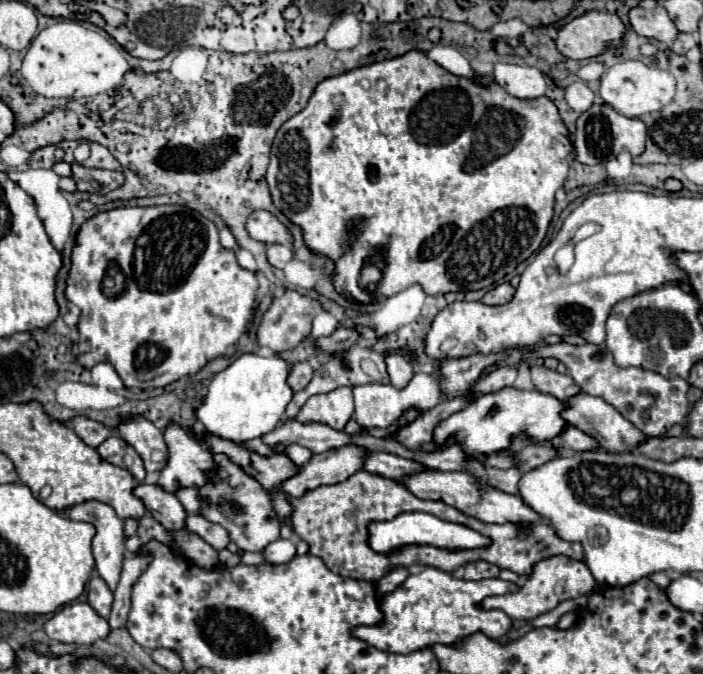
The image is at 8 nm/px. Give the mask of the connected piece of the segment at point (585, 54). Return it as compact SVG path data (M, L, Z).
M589 11L567 23L555 39L557 49L569 59L591 59L609 47L623 45L625 25L617 15L607 11Z

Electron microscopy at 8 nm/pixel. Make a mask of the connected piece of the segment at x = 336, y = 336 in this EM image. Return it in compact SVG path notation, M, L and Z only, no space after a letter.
M339 327L333 335L329 337L323 337L323 339L317 339L317 345L325 351L325 353L339 353L339 351L347 351L351 345L357 343L357 329L349 329L349 327Z

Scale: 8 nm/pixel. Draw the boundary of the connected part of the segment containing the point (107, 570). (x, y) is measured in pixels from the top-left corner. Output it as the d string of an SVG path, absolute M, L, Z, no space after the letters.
M85 501L65 511L73 521L93 523L97 533L93 537L93 557L99 577L107 583L111 591L117 589L121 563L125 555L123 521L117 517L113 507L99 501Z

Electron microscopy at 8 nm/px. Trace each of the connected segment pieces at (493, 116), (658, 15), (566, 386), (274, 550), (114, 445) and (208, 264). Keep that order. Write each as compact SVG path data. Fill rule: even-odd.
M413 51L413 53L407 53L405 57L395 57L389 61L365 65L349 73L343 73L339 77L321 81L315 93L311 95L309 105L301 113L293 115L277 131L277 137L273 141L273 151L271 151L271 167L267 169L267 183L269 183L269 191L271 191L271 199L275 207L291 223L295 223L301 229L309 251L323 255L335 263L335 271L331 275L335 291L351 297L357 303L371 303L371 295L359 287L359 279L361 279L363 267L373 257L377 257L377 265L381 269L379 295L385 299L415 283L419 283L423 291L431 297L443 295L443 293L491 289L503 283L501 279L513 273L519 263L529 259L539 249L541 241L545 239L545 233L553 217L555 191L563 187L573 159L575 159L575 153L567 137L567 129L557 113L557 107L547 97L521 101L505 93L505 89L501 89L497 83L491 85L489 89L481 89L481 85L473 85L473 81L465 81L463 77L455 77L447 73L435 61L431 61L425 53ZM305 163L307 163L307 173L309 173L307 199L305 199Z
M657 5L653 11L645 11L643 7L635 7L629 11L631 27L649 39L657 39L665 45L671 45L679 35L677 27L673 25L671 17L665 13L665 7Z
M531 365L531 379L535 389L541 389L541 393L549 393L561 401L569 401L571 397L581 393L579 385L569 375L561 375L547 367Z
M277 539L273 545L269 545L269 549L263 551L263 555L271 565L289 563L295 557L295 545L289 539Z
M115 435L115 437L109 437L109 441L101 443L101 445L97 447L97 451L99 451L99 455L101 455L105 461L127 469L139 483L145 481L143 461L141 461L141 457L137 455L137 451L135 451L131 445L125 443L125 439L121 439L121 437L117 437L117 435Z
M161 205L161 207L133 207L133 209L113 209L107 213L99 213L91 217L87 223L81 225L81 231L77 235L77 243L73 247L73 265L69 271L69 281L67 281L67 299L75 303L81 309L81 321L79 321L79 355L77 361L85 367L91 369L97 363L111 363L125 383L125 387L139 387L143 383L145 387L165 387L167 383L173 383L181 377L195 375L201 371L211 359L221 357L225 349L245 333L251 311L255 307L255 289L257 289L257 279L255 273L249 273L237 265L235 253L221 247L219 243L219 231L213 221L205 219L197 211L191 211L181 205Z

